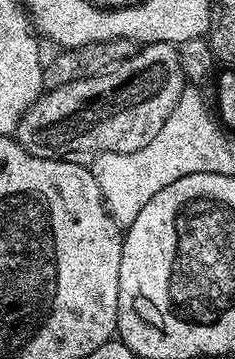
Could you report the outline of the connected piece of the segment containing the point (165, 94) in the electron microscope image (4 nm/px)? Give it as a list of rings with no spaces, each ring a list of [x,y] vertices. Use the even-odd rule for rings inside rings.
[[[165,41],[157,43],[156,45],[143,45],[139,53],[133,55],[133,59],[129,59],[123,65],[118,65],[115,69],[110,69],[108,73],[102,73],[102,75],[94,77],[93,79],[81,79],[77,83],[69,83],[65,87],[46,90],[46,92],[37,98],[35,104],[28,109],[26,115],[19,120],[17,140],[21,147],[25,147],[25,151],[29,151],[38,157],[90,166],[91,162],[103,153],[128,153],[129,151],[137,151],[141,147],[145,147],[145,143],[149,143],[149,139],[153,139],[153,135],[157,135],[157,131],[161,131],[161,127],[165,127],[165,119],[169,119],[173,107],[177,107],[184,88],[185,78],[183,75],[183,62],[181,60],[180,50],[174,44]]]

